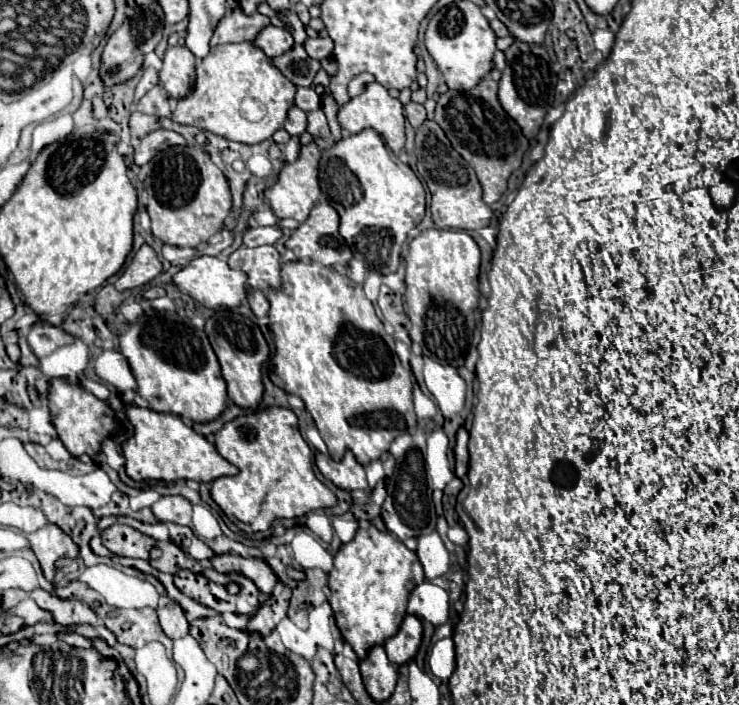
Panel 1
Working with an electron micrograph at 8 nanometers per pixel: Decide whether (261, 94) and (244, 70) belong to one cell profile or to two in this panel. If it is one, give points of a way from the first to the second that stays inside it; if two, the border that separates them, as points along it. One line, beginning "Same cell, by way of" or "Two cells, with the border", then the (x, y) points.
Same cell, by way of (257, 79)

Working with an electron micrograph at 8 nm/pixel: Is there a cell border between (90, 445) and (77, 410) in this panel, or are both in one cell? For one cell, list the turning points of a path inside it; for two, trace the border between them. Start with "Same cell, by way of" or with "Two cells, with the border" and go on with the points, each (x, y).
Same cell, by way of (86, 423)

